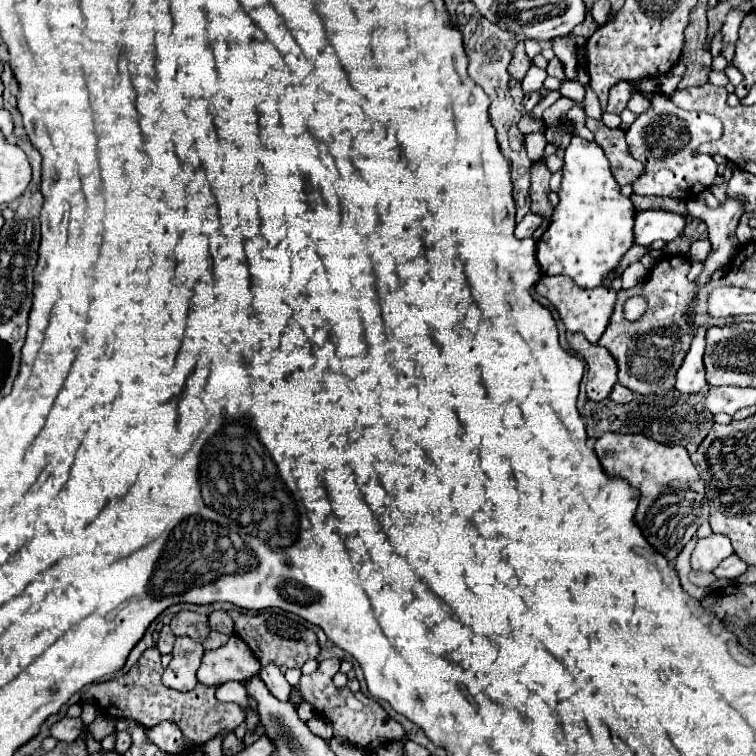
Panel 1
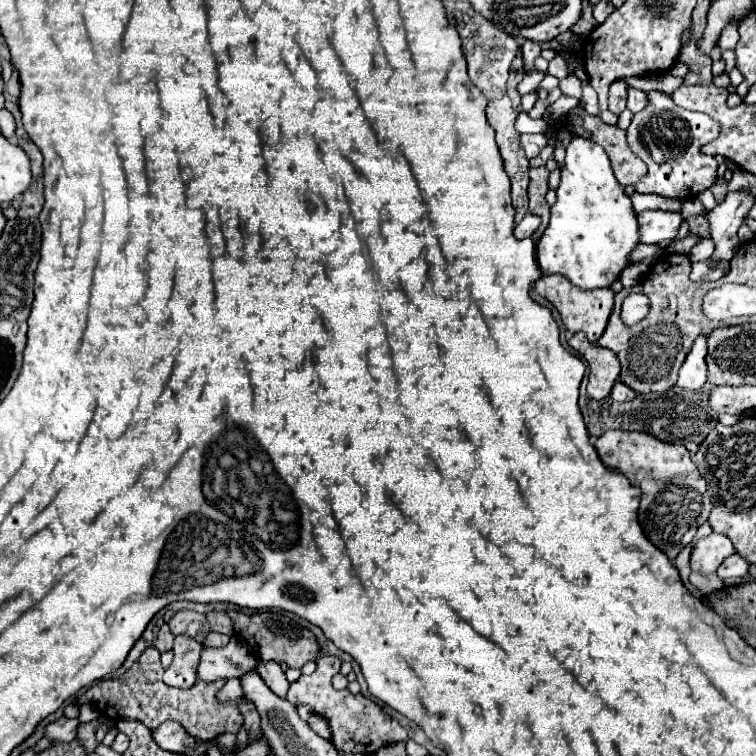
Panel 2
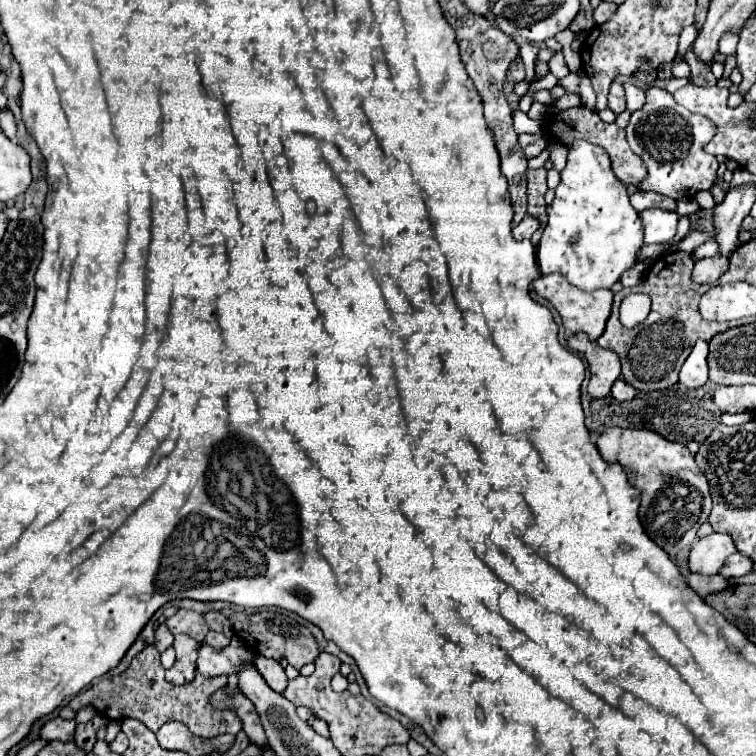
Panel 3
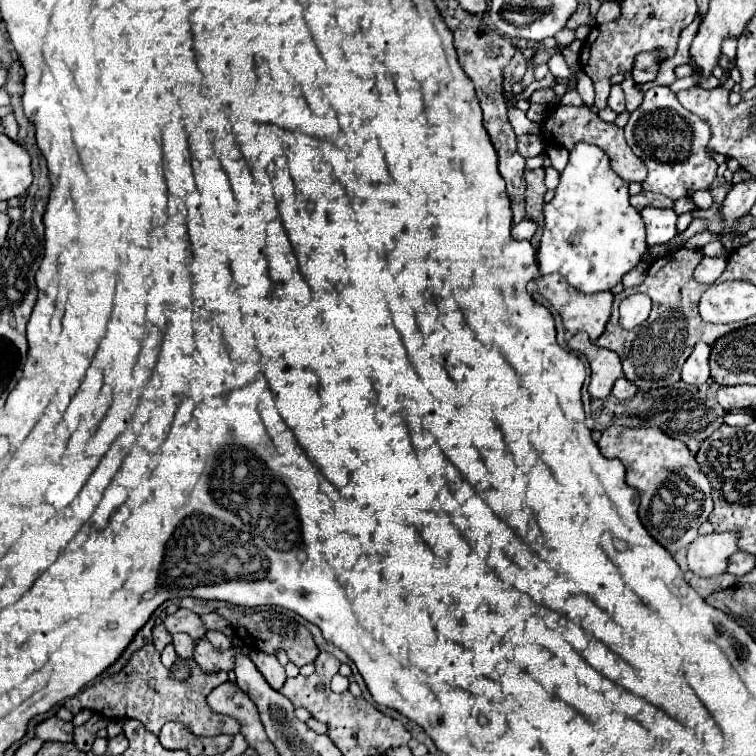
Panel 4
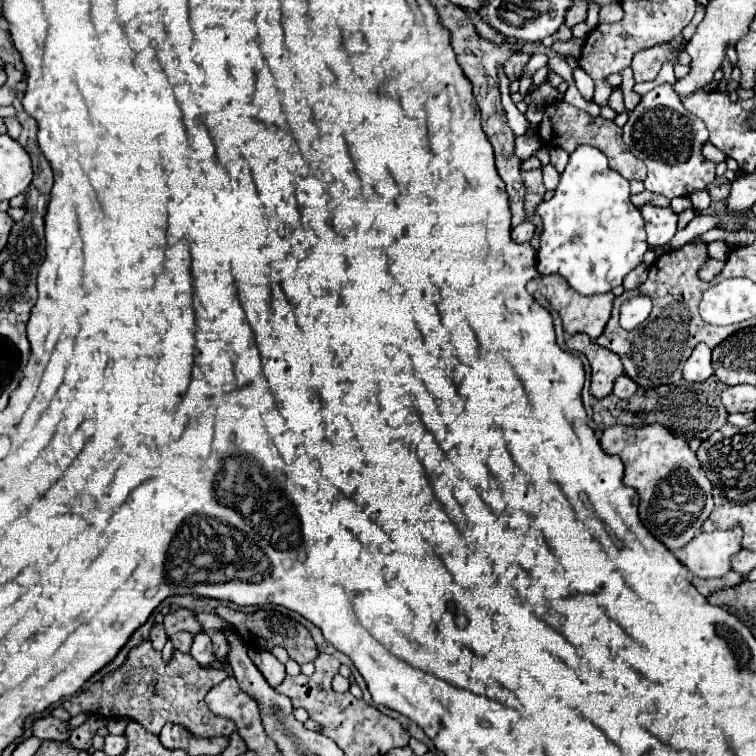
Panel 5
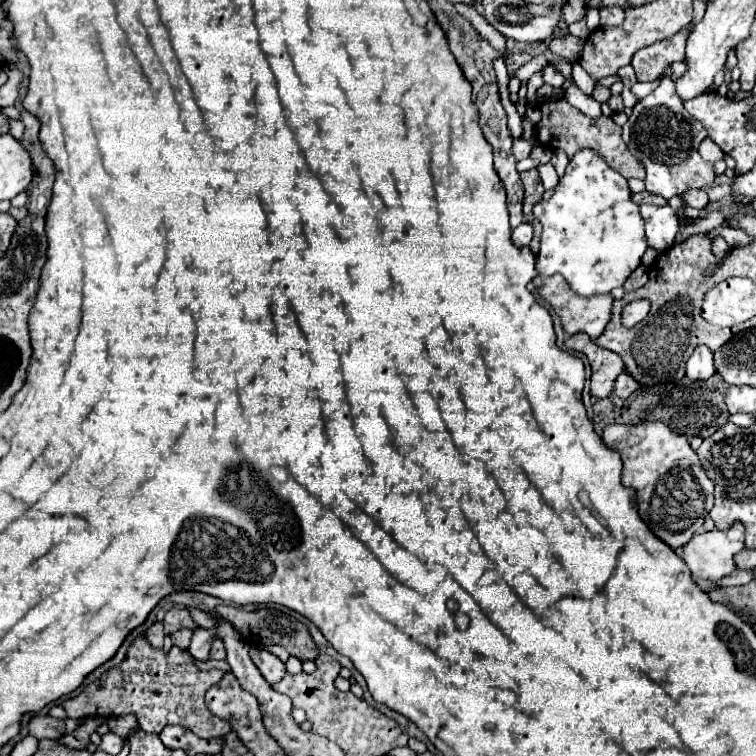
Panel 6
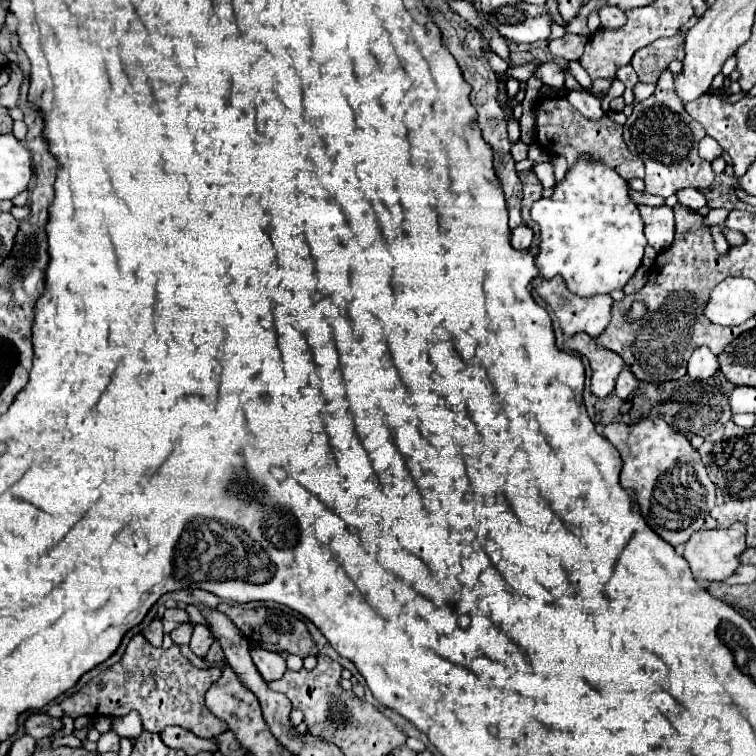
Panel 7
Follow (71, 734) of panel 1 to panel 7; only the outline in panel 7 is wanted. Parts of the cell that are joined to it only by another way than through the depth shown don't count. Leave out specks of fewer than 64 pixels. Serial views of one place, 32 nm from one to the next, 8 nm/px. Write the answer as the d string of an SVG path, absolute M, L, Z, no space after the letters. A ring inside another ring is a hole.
M32 712L26 718L24 728L26 728L26 734L30 734L36 740L42 740L42 738L50 736L54 730L60 730L62 722L58 718L52 718L52 716L44 714L44 712Z

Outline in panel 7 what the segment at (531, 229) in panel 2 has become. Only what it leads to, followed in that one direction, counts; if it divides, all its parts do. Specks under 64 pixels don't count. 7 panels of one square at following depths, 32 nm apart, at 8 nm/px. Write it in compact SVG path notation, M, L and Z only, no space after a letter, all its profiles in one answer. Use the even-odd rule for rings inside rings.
M520 224L516 230L512 230L512 248L514 250L528 250L532 242L532 230L524 224Z

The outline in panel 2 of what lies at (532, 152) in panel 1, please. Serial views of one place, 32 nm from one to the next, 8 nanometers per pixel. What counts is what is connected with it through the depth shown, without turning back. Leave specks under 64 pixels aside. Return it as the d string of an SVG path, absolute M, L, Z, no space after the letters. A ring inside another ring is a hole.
M522 134L520 142L528 158L536 158L542 152L542 148L548 146L548 138L544 134Z

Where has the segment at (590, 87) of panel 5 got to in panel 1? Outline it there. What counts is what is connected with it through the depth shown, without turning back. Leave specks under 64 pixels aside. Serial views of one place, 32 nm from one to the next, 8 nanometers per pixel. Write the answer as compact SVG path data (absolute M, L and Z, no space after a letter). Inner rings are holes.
M586 86L586 96L584 96L582 106L584 106L584 112L586 112L590 118L600 120L602 110L600 110L600 104L598 104L598 100L596 100L596 94L592 92L592 88L590 88L590 86Z

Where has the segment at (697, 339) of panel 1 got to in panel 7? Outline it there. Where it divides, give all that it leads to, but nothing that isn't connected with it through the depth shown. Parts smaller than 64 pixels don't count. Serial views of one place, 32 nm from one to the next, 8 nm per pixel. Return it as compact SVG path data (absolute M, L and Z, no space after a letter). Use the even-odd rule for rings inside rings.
M700 346L692 352L692 356L688 360L688 376L690 378L704 380L704 378L710 378L716 370L718 370L716 356L708 348Z

